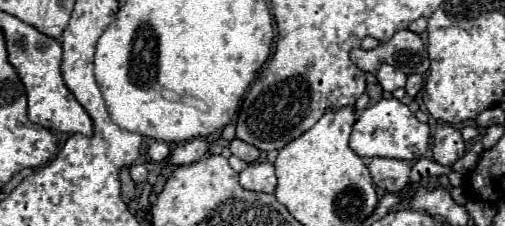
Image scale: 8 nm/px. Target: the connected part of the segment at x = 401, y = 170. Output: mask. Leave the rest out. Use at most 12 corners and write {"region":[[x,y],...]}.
{"region":[[400,159],[368,161],[378,189],[398,193],[406,187],[410,165]]}

